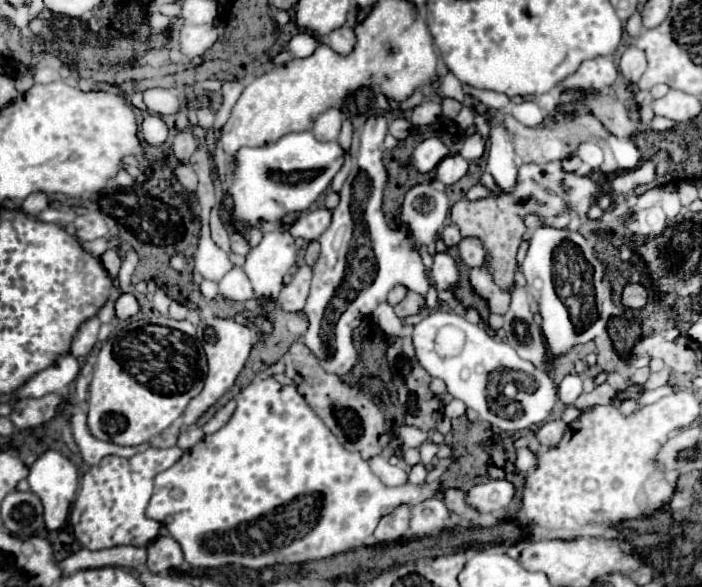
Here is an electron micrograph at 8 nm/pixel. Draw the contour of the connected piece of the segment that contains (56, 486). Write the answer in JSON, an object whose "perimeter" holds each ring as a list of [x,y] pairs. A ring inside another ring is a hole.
{"perimeter":[[[47,451],[31,465],[31,479],[27,477],[27,481],[43,503],[47,529],[57,531],[67,519],[79,485],[77,467],[61,453]]]}

